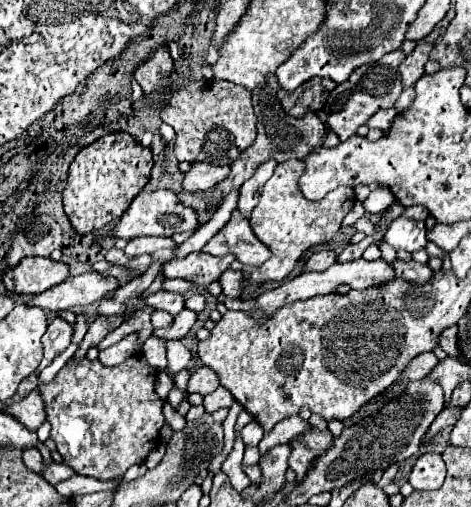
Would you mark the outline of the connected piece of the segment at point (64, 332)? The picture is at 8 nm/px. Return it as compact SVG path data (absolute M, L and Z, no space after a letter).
M56 316L50 322L46 334L42 336L44 358L42 358L42 362L40 362L40 366L38 366L36 371L40 373L44 370L60 352L64 352L70 346L70 342L72 342L72 326L64 318Z

